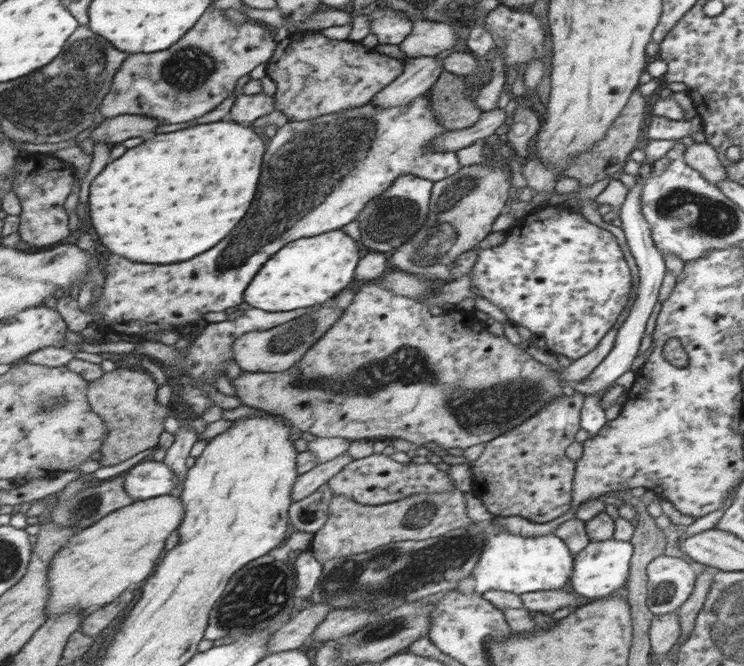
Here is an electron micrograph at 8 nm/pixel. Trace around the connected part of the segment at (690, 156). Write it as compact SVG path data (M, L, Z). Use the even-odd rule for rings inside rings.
M692 142L689 146L686 146L685 163L687 165L690 165L692 169L698 170L701 175L713 185L726 178L725 167L719 162L715 149L710 144L707 144L705 142Z

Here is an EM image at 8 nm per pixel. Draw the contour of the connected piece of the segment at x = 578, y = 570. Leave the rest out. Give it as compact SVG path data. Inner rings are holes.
M619 540L591 541L583 550L575 554L574 570L570 575L571 588L588 599L607 597L607 594L619 590L627 580L631 558L631 544Z

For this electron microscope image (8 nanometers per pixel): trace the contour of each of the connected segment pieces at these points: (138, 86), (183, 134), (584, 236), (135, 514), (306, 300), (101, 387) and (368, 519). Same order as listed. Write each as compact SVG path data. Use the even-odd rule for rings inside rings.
M212 5L207 10L207 16L203 16L203 20L199 20L199 24L195 24L195 28L191 28L191 32L187 36L183 36L183 40L179 40L179 44L175 44L175 48L169 48L167 52L155 52L155 54L131 54L125 60L123 68L118 70L118 74L115 75L114 84L102 102L101 113L105 118L123 115L149 116L155 120L159 118L159 122L163 122L163 124L177 124L177 122L189 122L189 120L201 118L207 112L215 110L235 90L235 84L245 74L253 72L259 64L268 64L274 58L277 48L276 38L271 34L267 25L252 20L247 24L233 24L225 16L225 10L217 10ZM143 86L145 88L155 86L155 92L163 90L163 100L157 104L147 102L147 96L143 98Z
M224 119L169 134L157 134L111 162L91 184L91 220L99 240L115 254L135 262L185 262L217 246L249 212L261 178L265 140L237 122Z
M550 205L537 208L532 213L527 213L519 217L515 220L513 226L505 233L505 238L500 244L476 251L477 259L468 272L470 285L475 286L475 288L479 290L481 298L485 298L485 300L489 300L493 306L497 306L515 326L523 326L523 328L527 328L529 332L541 336L541 338L545 340L544 349L547 352L554 355L562 354L571 361L581 358L581 356L587 354L587 352L591 352L591 350L595 348L595 344L599 342L599 339L615 324L617 317L624 309L623 306L625 306L625 302L628 302L627 294L629 294L629 290L631 290L631 288L629 288L629 268L627 268L627 262L625 262L625 258L623 258L623 252L621 252L619 244L615 242L613 234L589 223L583 218L581 213L569 212L557 206Z
M164 495L145 501L136 501L133 505L108 514L90 528L79 531L70 540L68 546L54 556L50 565L49 584L52 593L50 603L47 604L48 620L69 611L79 611L87 615L97 612L103 606L117 601L119 596L123 596L123 592L129 590L133 584L139 584L145 578L149 578L153 570L156 570L157 562L161 561L167 538L182 527L185 518L186 509L182 498Z
M343 230L299 239L274 254L247 287L245 302L267 312L294 311L314 307L331 300L353 280L353 268L359 262L355 241Z
M127 368L104 373L99 379L89 383L90 405L106 420L110 428L109 438L101 448L102 457L98 461L102 467L121 464L133 456L139 456L139 452L159 444L159 436L166 431L166 420L173 414L173 406L158 403L159 389L149 371Z
M453 486L453 489L445 493L423 492L376 506L361 505L343 495L334 495L329 507L329 520L315 533L311 550L323 562L346 555L355 558L371 555L377 552L379 546L393 542L444 536L455 528L465 528L473 524L465 515L463 495L462 490Z

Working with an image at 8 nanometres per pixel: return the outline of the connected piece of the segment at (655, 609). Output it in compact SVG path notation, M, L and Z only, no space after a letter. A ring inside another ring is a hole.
M659 555L646 566L648 610L655 616L675 613L693 595L701 567L691 560Z

